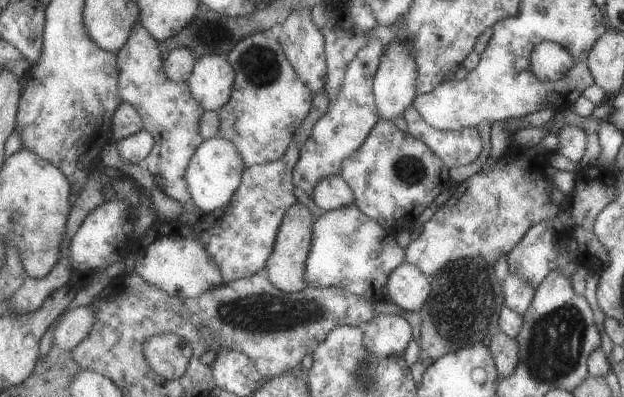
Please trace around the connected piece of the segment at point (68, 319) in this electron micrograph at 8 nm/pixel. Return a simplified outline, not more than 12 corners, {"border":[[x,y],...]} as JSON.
{"border":[[92,304],[72,307],[54,331],[54,343],[74,350],[96,324]]}

